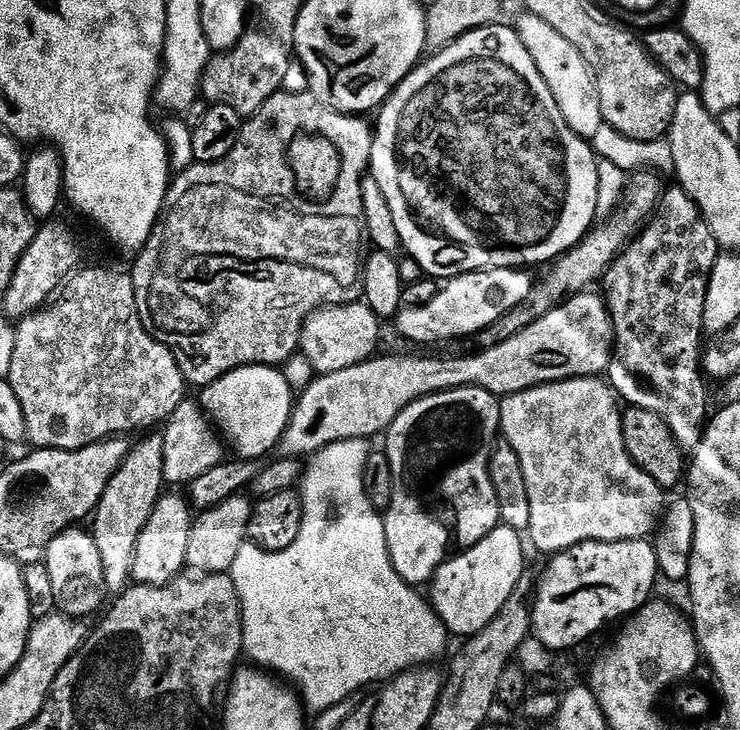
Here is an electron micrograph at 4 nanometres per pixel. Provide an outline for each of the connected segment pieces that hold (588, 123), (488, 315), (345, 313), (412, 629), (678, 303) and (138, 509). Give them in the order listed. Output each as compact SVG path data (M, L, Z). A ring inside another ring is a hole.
M527 10L521 13L521 16L514 21L515 30L522 38L530 58L534 58L534 66L538 74L542 74L558 106L559 119L563 123L565 120L569 130L576 136L585 136L585 138L596 136L598 130L605 127L605 123L596 93L596 81L588 63L581 58L579 50L570 42L566 42L566 38L562 38L562 34L558 34L558 30L554 30L554 26L547 24L541 16L535 16Z
M487 268L485 272L453 276L427 303L421 303L418 308L401 307L394 316L396 328L416 344L440 344L443 340L460 340L463 336L475 337L497 324L527 298L534 283L530 273L518 268Z
M359 303L336 304L333 308L321 306L308 315L304 328L300 331L299 351L302 356L304 352L313 373L338 372L364 360L373 359L377 351L376 343L380 340L381 321L367 303Z
M352 442L331 444L328 449L307 461L308 468L306 464L302 472L304 492L302 491L300 533L296 535L292 545L286 551L261 555L261 560L238 558L232 563L230 569L230 575L236 587L236 597L240 600L240 619L244 621L243 651L246 656L253 660L249 661L261 669L271 670L273 673L281 672L286 679L293 680L300 687L298 692L303 703L309 709L312 707L316 712L324 712L327 708L342 703L347 696L354 695L359 688L364 688L367 684L377 683L376 685L379 685L381 682L387 682L399 676L402 672L431 665L433 663L432 659L444 652L446 629L443 622L433 612L431 603L426 602L423 595L420 597L416 593L419 591L413 590L405 584L404 579L397 574L390 562L388 547L386 546L386 534L384 533L384 517L372 504L369 493L366 491L365 465L368 462L369 453L367 451L356 452L356 448L357 445Z
M665 191L661 195L651 220L640 229L639 236L616 257L602 277L602 292L612 319L614 339L606 380L623 403L625 401L634 406L638 412L654 413L671 431L678 447L690 452L703 436L703 426L710 416L707 383L702 377L702 340L700 344L706 294L702 294L702 280L698 284L682 280L682 274L686 278L686 272L680 272L680 264L682 256L688 254L694 264L702 262L711 269L718 257L718 245L696 203L688 199L683 191L675 191Z
M163 435L148 436L138 442L136 440L118 471L110 478L94 511L94 537L101 552L105 582L109 589L120 590L129 583L136 539L160 500L160 487L165 487L165 484Z

